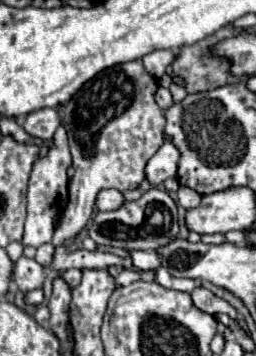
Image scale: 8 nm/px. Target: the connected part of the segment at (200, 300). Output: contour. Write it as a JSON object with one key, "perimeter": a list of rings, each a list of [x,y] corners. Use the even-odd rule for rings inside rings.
{"perimeter":[[[203,286],[195,288],[195,290],[191,292],[191,298],[193,298],[193,304],[195,304],[199,310],[203,310],[203,312],[207,312],[207,314],[211,314],[211,316],[217,316],[217,314],[235,316],[235,312],[237,312],[229,302],[225,302],[223,298],[217,298],[213,292],[205,290]]]}

